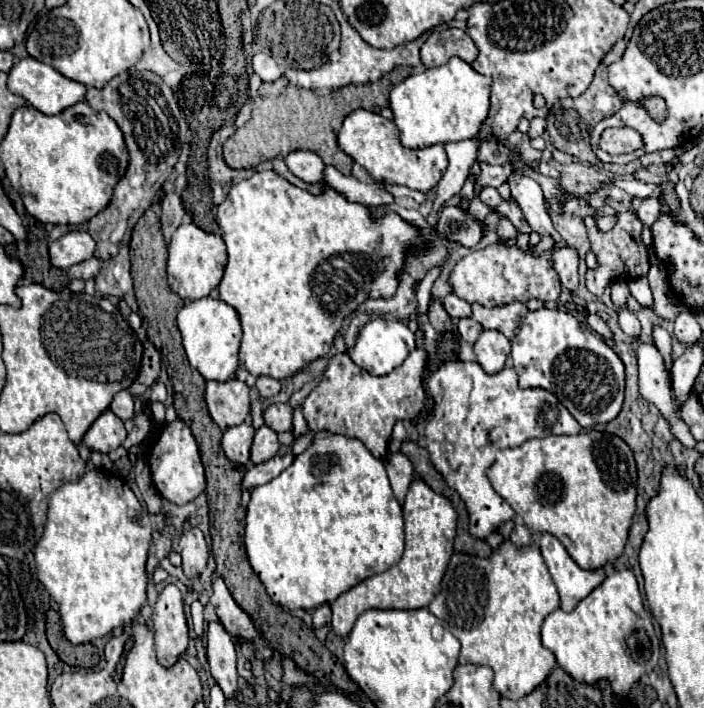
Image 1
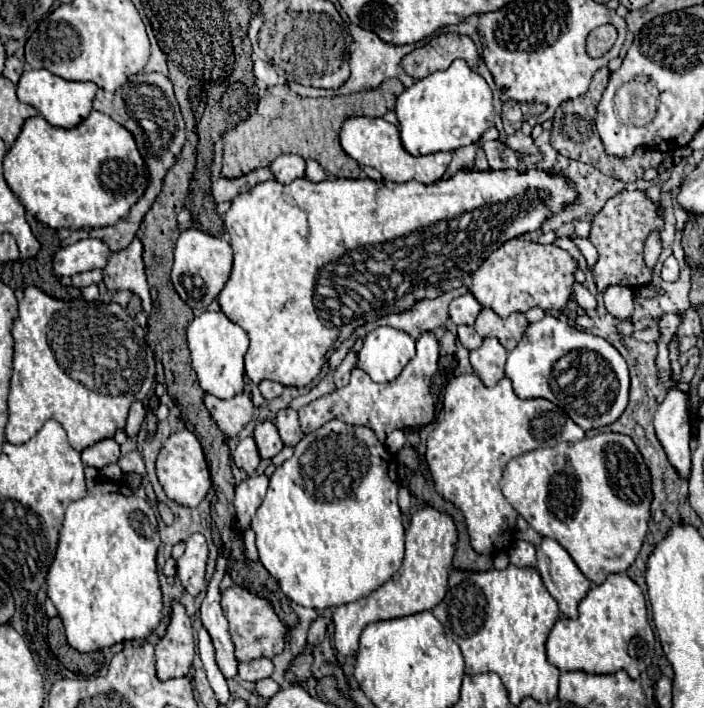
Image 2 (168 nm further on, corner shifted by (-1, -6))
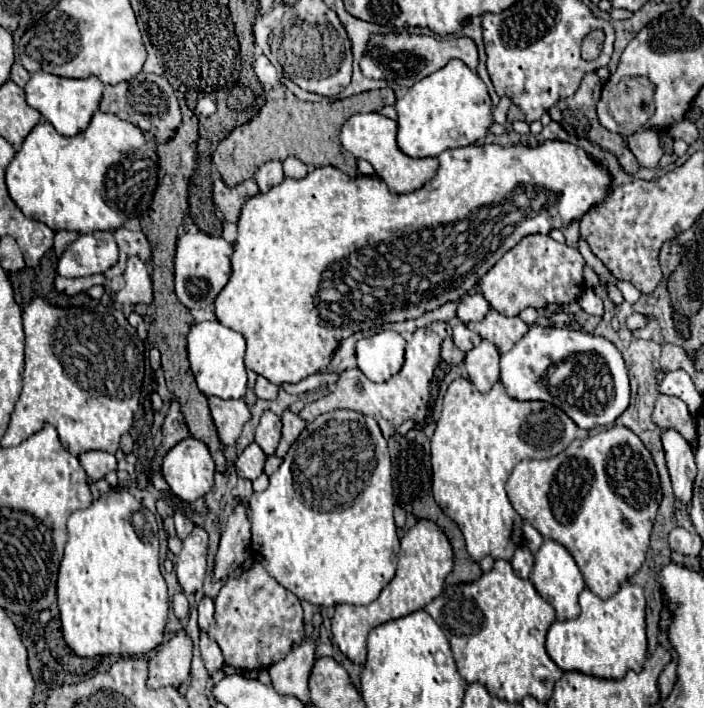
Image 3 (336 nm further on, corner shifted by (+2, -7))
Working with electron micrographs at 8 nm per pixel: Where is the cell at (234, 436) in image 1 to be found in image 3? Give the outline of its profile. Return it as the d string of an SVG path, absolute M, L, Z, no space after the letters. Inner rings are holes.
M253 442L253 444L249 444L249 446L243 450L243 454L237 458L235 470L237 470L237 474L239 474L241 478L255 480L255 478L259 478L259 474L263 472L265 460L267 460L265 452Z

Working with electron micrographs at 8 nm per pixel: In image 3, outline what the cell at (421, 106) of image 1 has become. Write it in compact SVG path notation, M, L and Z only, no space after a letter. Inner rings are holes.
M451 60L441 70L415 82L395 108L399 114L397 144L411 158L435 158L447 148L471 146L485 138L493 124L487 86L461 60Z

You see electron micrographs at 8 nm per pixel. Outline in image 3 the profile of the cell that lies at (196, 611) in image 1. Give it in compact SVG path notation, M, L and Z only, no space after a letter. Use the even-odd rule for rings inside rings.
M195 526L183 540L183 548L177 556L175 574L185 594L195 594L203 588L207 572L207 532Z

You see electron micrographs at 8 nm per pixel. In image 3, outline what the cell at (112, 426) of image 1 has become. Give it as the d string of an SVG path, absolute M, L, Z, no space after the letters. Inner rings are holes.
M85 452L79 456L79 462L81 462L81 466L87 472L91 482L105 478L107 472L117 468L117 460L109 452Z

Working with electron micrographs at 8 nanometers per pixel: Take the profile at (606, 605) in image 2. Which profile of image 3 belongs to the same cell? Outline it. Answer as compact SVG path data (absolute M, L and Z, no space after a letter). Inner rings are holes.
M625 582L609 600L601 600L589 588L579 596L581 614L575 620L553 622L547 632L547 654L561 670L619 680L627 670L641 672L647 658L645 638L645 596L635 584Z

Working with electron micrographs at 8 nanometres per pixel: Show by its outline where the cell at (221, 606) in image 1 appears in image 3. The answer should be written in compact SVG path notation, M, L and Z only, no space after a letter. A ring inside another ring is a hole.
M255 564L235 580L225 582L215 598L215 616L209 626L209 638L219 644L227 666L243 672L269 668L285 658L295 644L301 644L303 636L303 606L299 598L279 586L261 564Z

